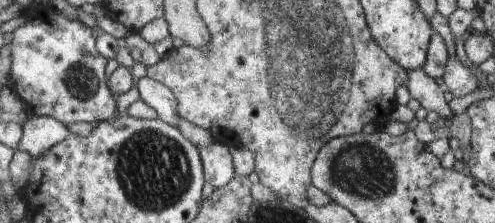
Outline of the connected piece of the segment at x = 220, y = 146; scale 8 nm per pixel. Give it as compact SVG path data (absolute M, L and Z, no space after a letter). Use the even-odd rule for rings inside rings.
M214 142L200 148L200 155L203 156L204 178L214 189L224 186L236 175L232 154L223 143Z

